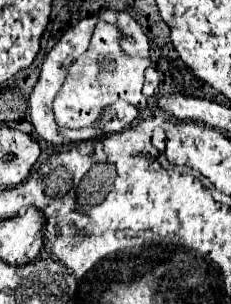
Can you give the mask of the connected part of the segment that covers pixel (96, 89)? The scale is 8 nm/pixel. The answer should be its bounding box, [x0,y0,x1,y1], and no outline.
[54,22,150,128]

